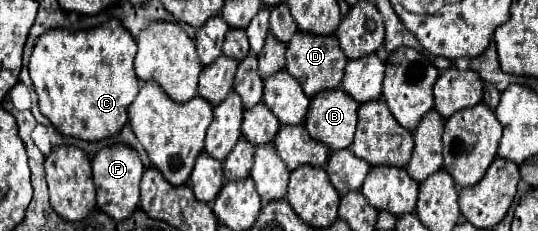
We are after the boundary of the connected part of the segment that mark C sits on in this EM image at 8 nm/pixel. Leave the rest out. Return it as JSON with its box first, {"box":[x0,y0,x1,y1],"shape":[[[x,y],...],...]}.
{"box":[30,19,140,141],"shape":[[[110,19],[92,31],[70,33],[66,29],[50,29],[38,37],[32,57],[30,57],[30,77],[38,95],[38,105],[42,115],[50,119],[58,133],[76,137],[82,141],[100,141],[122,131],[128,121],[128,107],[136,99],[140,87],[134,75],[134,55],[136,43],[118,19]]]}

